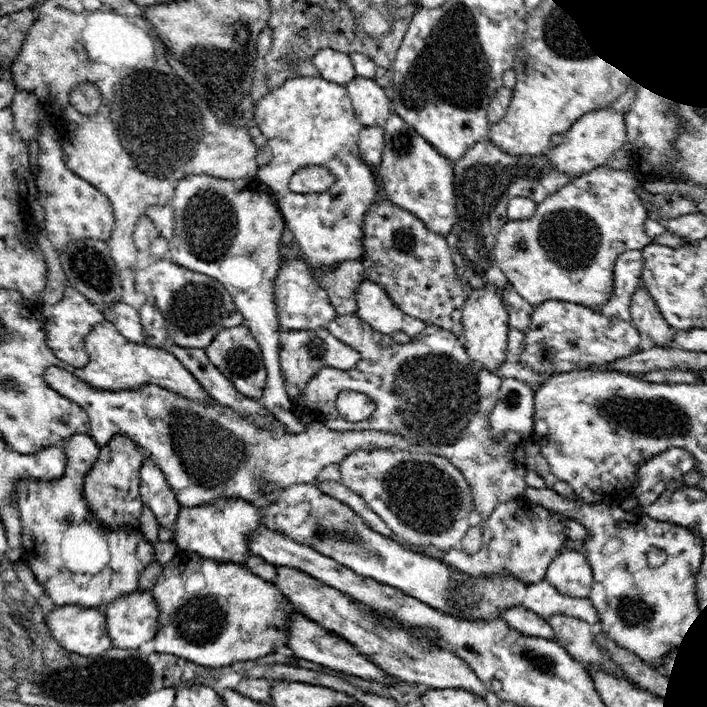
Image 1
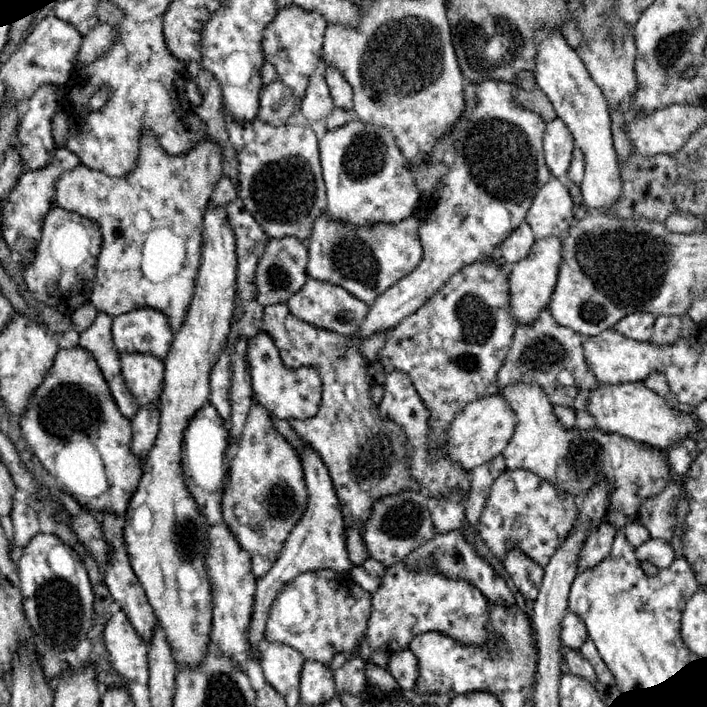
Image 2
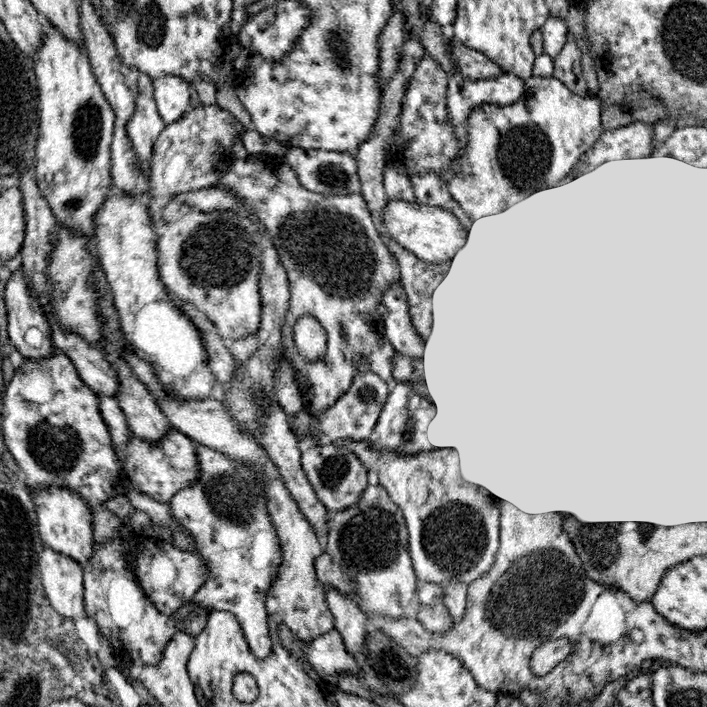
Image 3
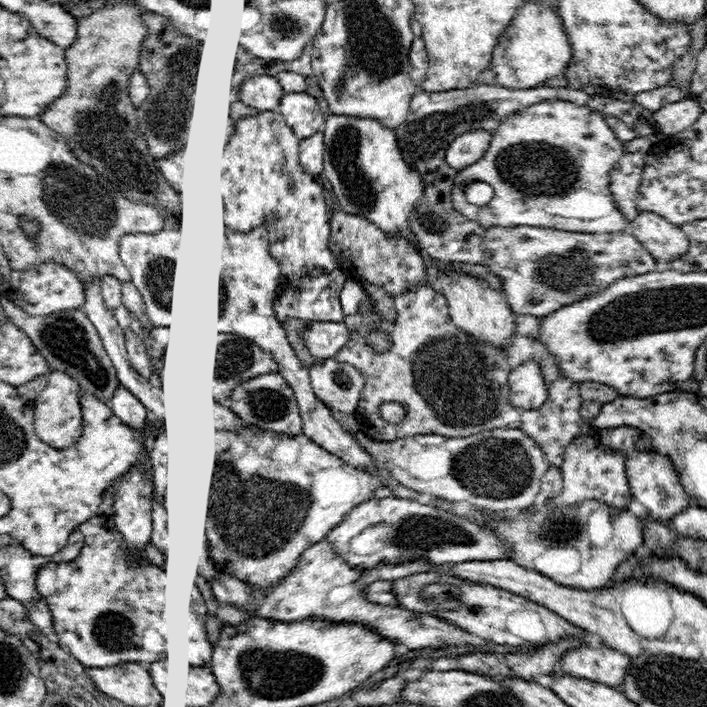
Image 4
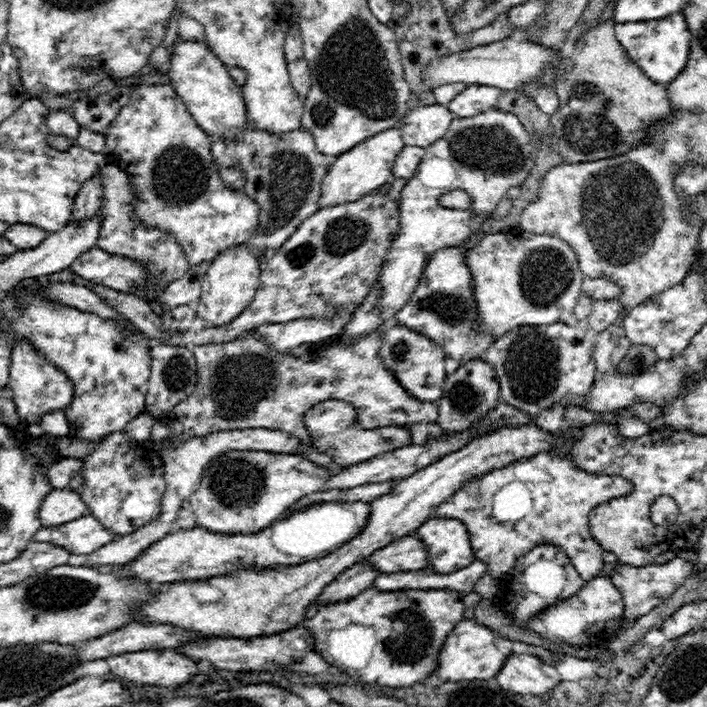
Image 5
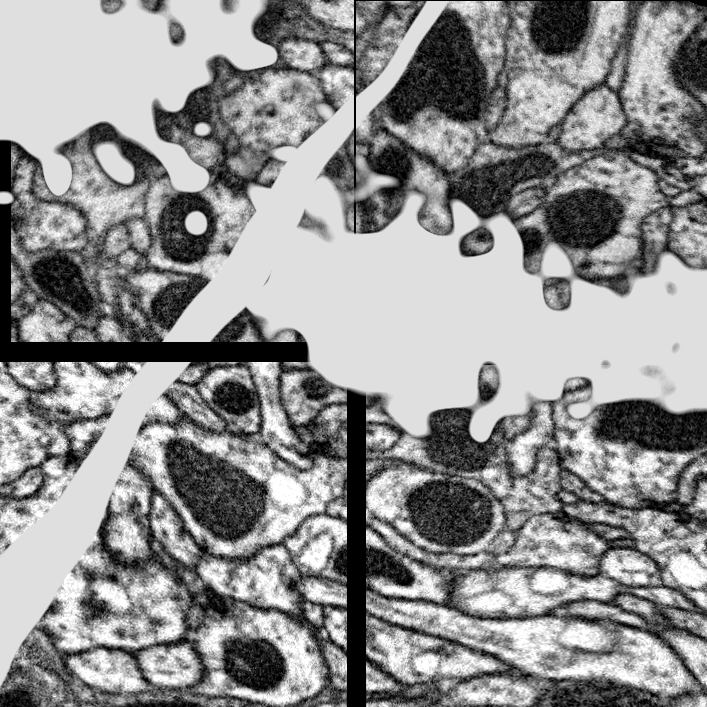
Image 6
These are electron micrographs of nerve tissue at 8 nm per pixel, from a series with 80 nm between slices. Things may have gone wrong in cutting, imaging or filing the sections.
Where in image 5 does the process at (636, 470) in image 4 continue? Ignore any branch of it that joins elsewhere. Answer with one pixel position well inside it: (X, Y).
(59, 506)

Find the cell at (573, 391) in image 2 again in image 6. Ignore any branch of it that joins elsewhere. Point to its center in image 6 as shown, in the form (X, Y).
(495, 174)

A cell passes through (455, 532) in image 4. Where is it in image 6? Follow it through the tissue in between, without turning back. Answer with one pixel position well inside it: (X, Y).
(323, 547)

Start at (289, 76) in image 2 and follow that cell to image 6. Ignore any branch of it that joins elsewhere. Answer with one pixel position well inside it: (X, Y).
(43, 227)

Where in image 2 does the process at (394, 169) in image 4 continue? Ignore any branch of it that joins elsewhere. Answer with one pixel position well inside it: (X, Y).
(532, 279)

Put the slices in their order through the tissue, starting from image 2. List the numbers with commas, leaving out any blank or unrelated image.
2, 5, 3, 1, 6, 4

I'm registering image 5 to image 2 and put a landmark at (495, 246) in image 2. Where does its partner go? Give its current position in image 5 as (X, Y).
(412, 184)

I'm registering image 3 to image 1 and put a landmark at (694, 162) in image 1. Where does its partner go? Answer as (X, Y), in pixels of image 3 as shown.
(622, 48)

